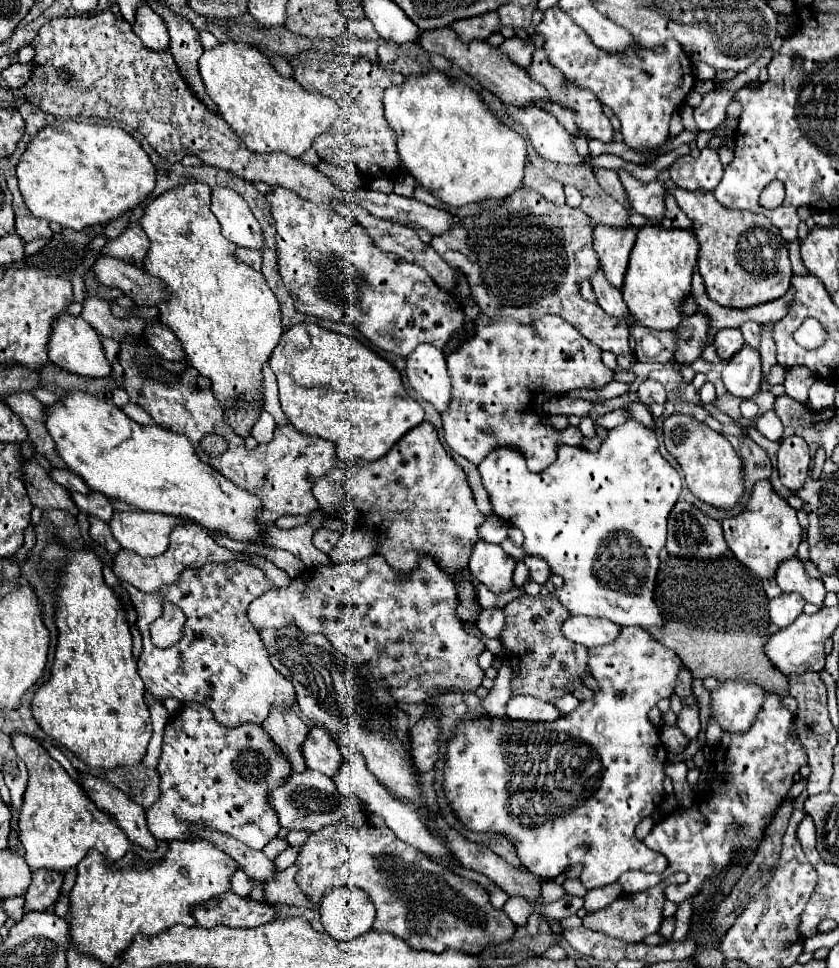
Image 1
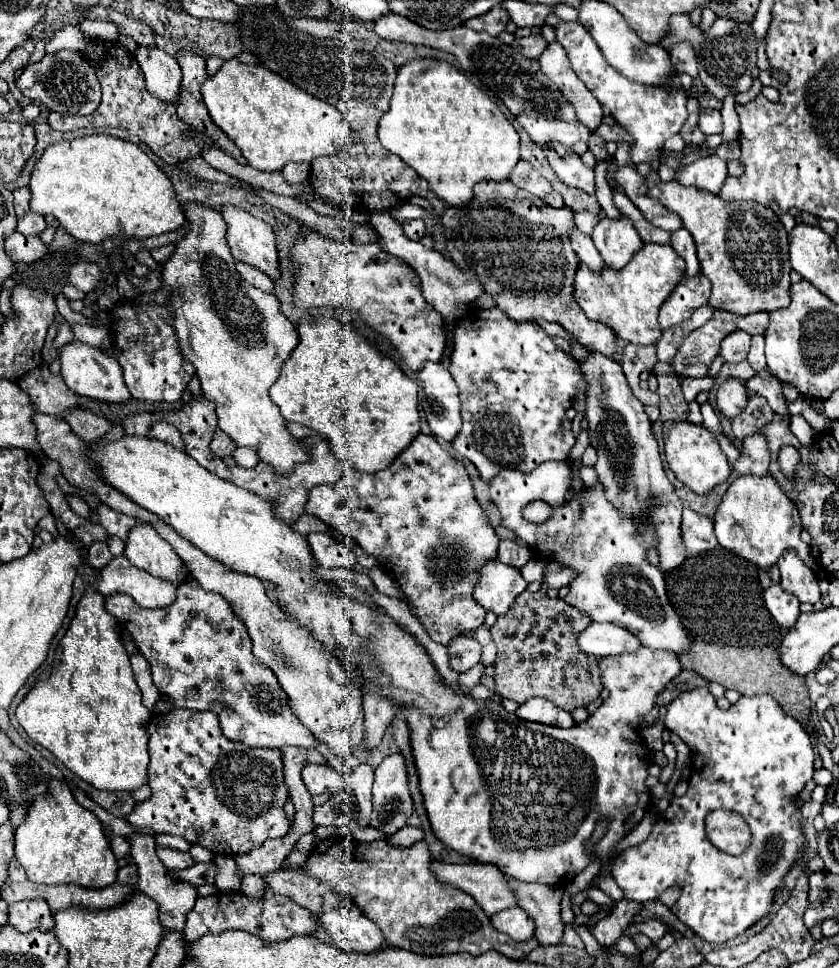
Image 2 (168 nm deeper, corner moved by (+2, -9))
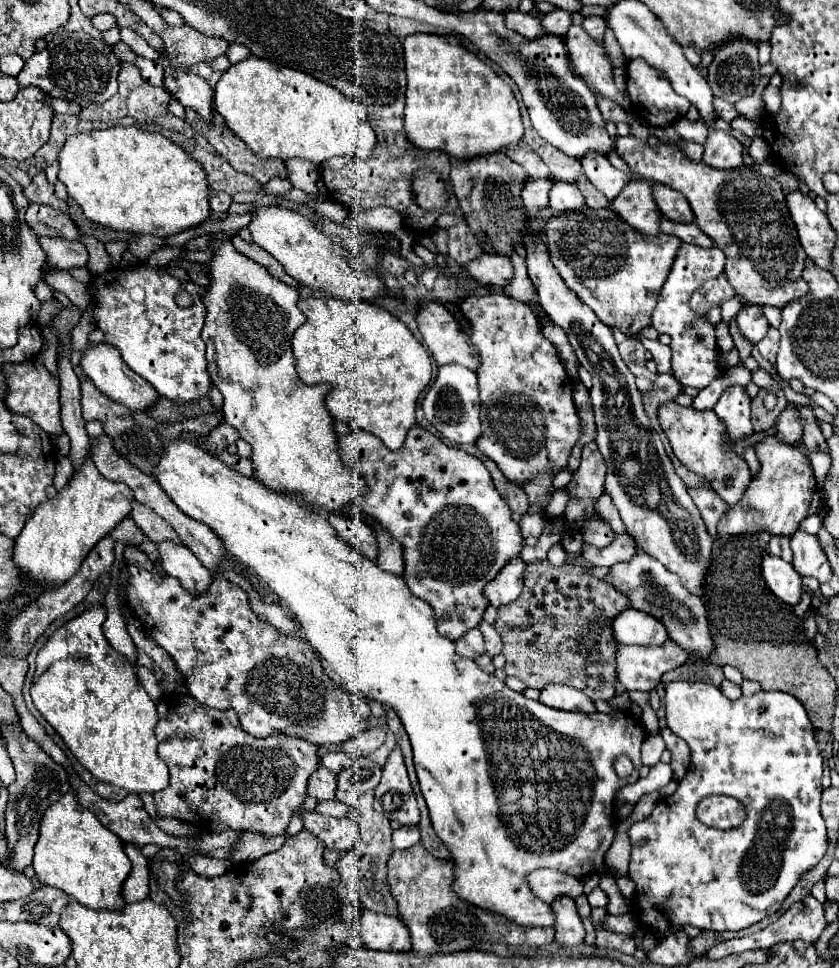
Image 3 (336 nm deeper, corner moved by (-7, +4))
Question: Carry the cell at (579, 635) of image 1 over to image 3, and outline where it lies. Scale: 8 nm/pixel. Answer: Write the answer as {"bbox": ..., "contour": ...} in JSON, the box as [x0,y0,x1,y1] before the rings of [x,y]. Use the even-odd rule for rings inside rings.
{"bbox":[612,609,668,645],"contour":[[[624,609],[612,619],[612,635],[620,645],[660,645],[668,639],[660,621],[636,609]]]}

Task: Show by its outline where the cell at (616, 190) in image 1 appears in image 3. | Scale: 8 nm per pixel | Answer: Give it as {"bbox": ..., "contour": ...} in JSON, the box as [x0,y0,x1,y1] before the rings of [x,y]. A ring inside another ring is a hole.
{"bbox":[660,215,712,247],"contour":[[[664,215],[660,217],[660,231],[662,233],[670,233],[680,237],[684,243],[694,243],[694,245],[702,245],[702,247],[712,247],[712,239],[708,235],[704,235],[700,231],[700,227],[696,223],[676,223],[666,219]]]}

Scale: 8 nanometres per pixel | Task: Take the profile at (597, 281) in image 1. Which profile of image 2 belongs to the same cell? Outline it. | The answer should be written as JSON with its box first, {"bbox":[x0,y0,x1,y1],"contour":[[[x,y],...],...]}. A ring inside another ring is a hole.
{"bbox":[571,230,603,272],"contour":[[[571,230],[571,244],[575,246],[577,256],[579,256],[583,262],[587,262],[593,272],[595,272],[595,270],[601,270],[603,258],[601,258],[601,254],[595,250],[595,246],[593,246],[589,234],[583,234],[581,230]]]}

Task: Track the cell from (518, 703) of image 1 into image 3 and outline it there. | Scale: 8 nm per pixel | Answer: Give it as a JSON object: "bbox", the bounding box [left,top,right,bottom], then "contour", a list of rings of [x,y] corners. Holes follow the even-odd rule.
{"bbox":[540,685,594,713],"contour":[[[546,685],[540,691],[540,701],[548,707],[554,709],[562,709],[562,711],[582,711],[582,713],[594,713],[594,703],[584,697],[584,693],[580,693],[578,689],[572,689],[568,685]]]}

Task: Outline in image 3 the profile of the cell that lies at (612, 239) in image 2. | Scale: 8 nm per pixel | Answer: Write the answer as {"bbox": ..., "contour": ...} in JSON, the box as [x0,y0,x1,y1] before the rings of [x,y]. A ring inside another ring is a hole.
{"bbox":[610,179,660,235],"contour":[[[632,179],[626,189],[620,191],[620,195],[610,203],[610,209],[632,229],[636,229],[642,235],[658,235],[660,227],[656,225],[656,217],[660,217],[660,211],[654,203],[654,197],[650,193],[652,181],[646,179]]]}

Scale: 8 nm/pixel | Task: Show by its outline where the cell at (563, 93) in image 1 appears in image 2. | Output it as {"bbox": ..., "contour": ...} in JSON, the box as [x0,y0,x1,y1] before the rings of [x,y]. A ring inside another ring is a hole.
{"bbox":[539,42,603,130],"contour":[[[551,42],[547,50],[541,54],[539,62],[541,62],[543,74],[547,74],[547,78],[553,80],[559,86],[559,90],[567,96],[567,100],[575,106],[577,118],[589,130],[599,128],[603,120],[601,104],[591,94],[591,90],[587,90],[583,80],[579,80],[579,76],[571,70],[571,62],[563,46],[559,46],[559,42]]]}

